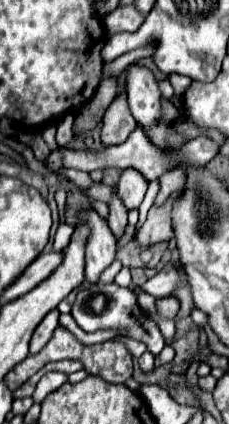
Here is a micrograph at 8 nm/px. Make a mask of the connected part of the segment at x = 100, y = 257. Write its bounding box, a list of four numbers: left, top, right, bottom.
[83,211,117,285]

